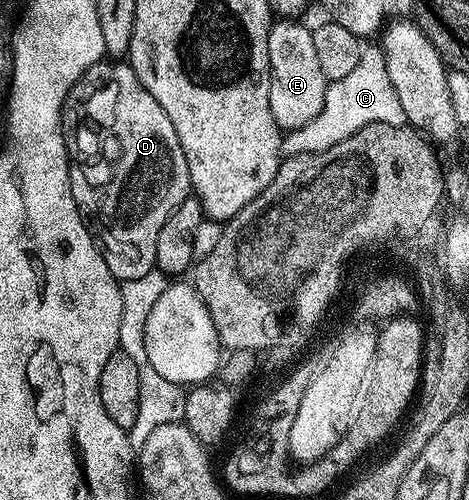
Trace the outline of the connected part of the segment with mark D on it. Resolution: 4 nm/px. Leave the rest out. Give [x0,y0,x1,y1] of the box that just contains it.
[69,61,190,281]

